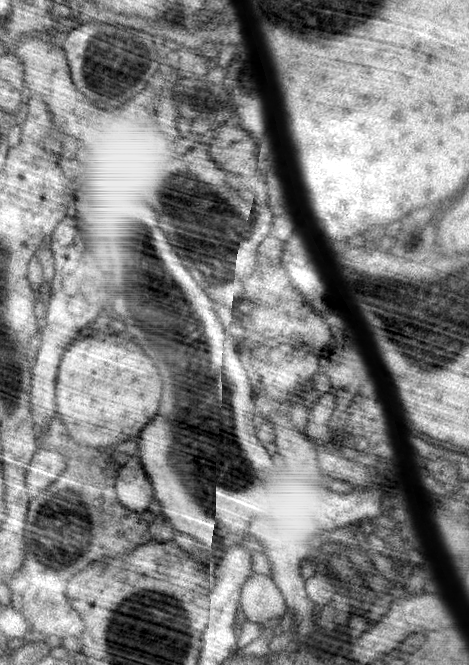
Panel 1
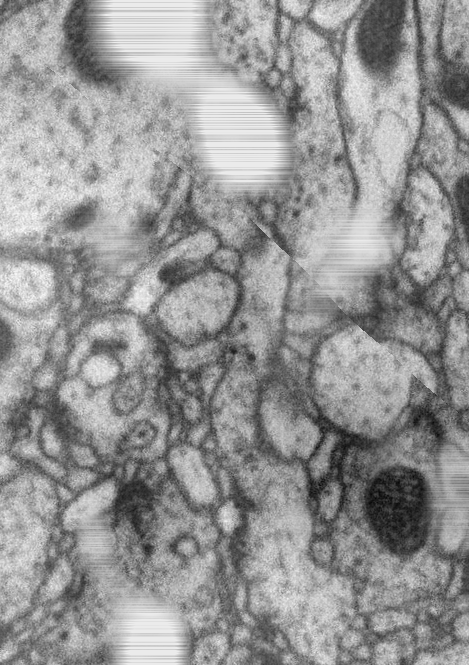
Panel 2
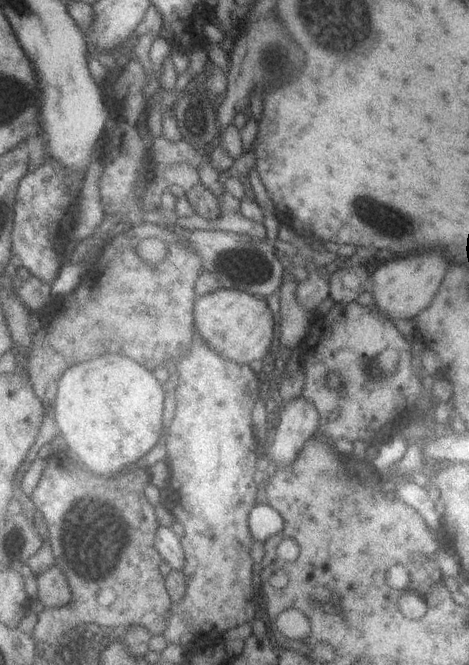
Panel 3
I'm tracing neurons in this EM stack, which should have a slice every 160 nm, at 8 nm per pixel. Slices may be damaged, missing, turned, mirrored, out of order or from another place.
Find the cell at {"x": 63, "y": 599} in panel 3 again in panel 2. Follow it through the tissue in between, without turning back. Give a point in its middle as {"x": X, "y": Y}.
{"x": 452, "y": 533}

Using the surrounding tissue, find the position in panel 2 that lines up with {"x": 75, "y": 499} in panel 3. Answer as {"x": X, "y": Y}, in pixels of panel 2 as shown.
{"x": 405, "y": 465}

